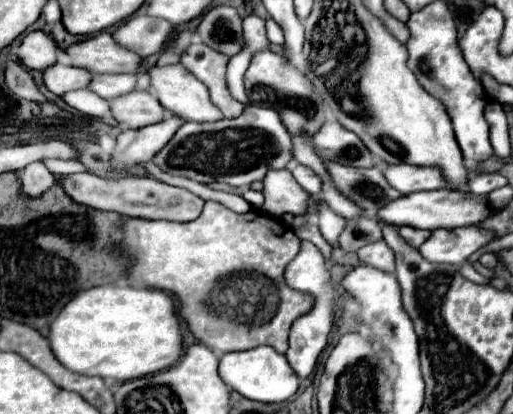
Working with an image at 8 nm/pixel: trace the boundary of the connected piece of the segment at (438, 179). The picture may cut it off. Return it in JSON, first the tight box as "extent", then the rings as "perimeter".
{"extent":[383,163,449,195],"perimeter":[[[399,163],[399,165],[387,165],[383,173],[389,179],[389,185],[405,195],[415,191],[435,191],[449,187],[439,167],[419,167]]]}

